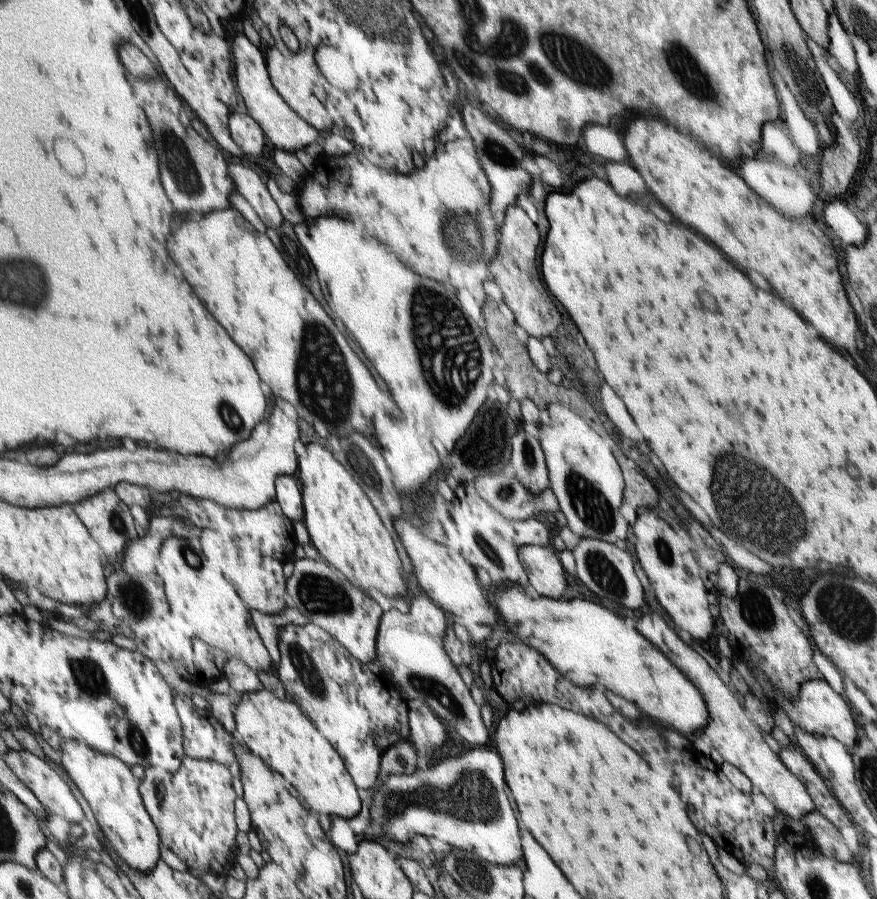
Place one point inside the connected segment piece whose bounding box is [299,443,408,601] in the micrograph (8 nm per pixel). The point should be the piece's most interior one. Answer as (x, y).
(342, 522)

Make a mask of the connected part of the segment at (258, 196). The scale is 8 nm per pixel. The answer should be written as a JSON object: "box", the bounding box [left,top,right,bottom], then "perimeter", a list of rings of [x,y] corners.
{"box":[228,162,286,228],"perimeter":[[[236,162],[228,164],[228,171],[234,178],[232,183],[236,184],[236,193],[245,196],[256,207],[269,228],[282,228],[286,218],[264,178],[256,170]]]}

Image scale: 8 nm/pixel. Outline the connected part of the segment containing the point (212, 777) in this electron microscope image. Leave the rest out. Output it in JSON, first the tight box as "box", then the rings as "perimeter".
{"box":[141,754,239,876],"perimeter":[[[188,754],[178,772],[147,767],[147,777],[141,786],[146,806],[158,825],[163,844],[185,861],[191,872],[227,876],[239,858],[235,775],[235,770],[221,762],[195,759]]]}

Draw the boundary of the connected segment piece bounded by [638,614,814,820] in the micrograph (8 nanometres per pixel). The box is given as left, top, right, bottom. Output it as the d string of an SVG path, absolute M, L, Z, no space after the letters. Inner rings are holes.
M646 614L638 620L642 624L642 632L662 648L662 652L670 652L678 664L682 664L682 672L690 672L694 680L698 682L697 688L706 698L710 720L703 728L706 739L712 743L720 756L729 763L732 763L738 770L741 770L753 784L756 792L762 792L772 802L778 812L784 812L790 819L802 819L814 810L814 801L808 794L803 782L800 782L780 760L778 754L774 753L770 746L764 741L761 730L754 720L748 715L746 708L738 702L738 698L728 690L728 686L718 678L718 674L708 666L708 662L688 644L684 644L678 634L666 624L664 618L658 614Z

